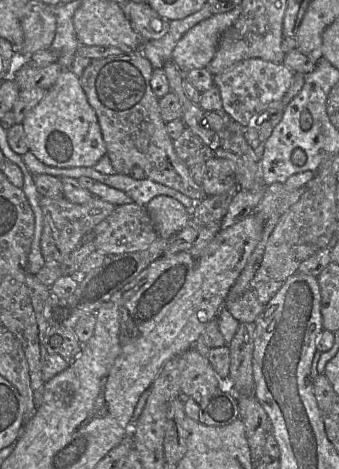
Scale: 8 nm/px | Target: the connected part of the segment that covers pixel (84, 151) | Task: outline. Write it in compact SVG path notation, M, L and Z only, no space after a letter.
M70 69L60 72L52 88L26 114L22 126L29 151L51 167L93 167L107 152L97 114L87 100L80 78Z

